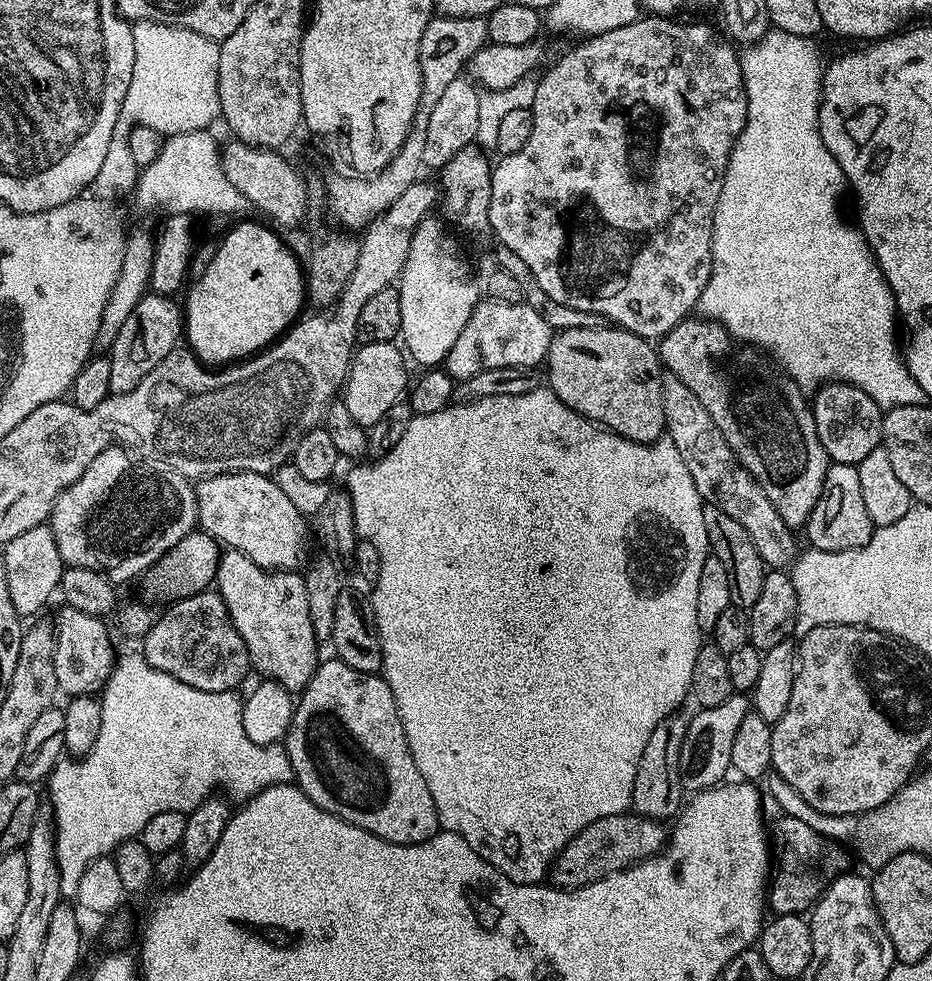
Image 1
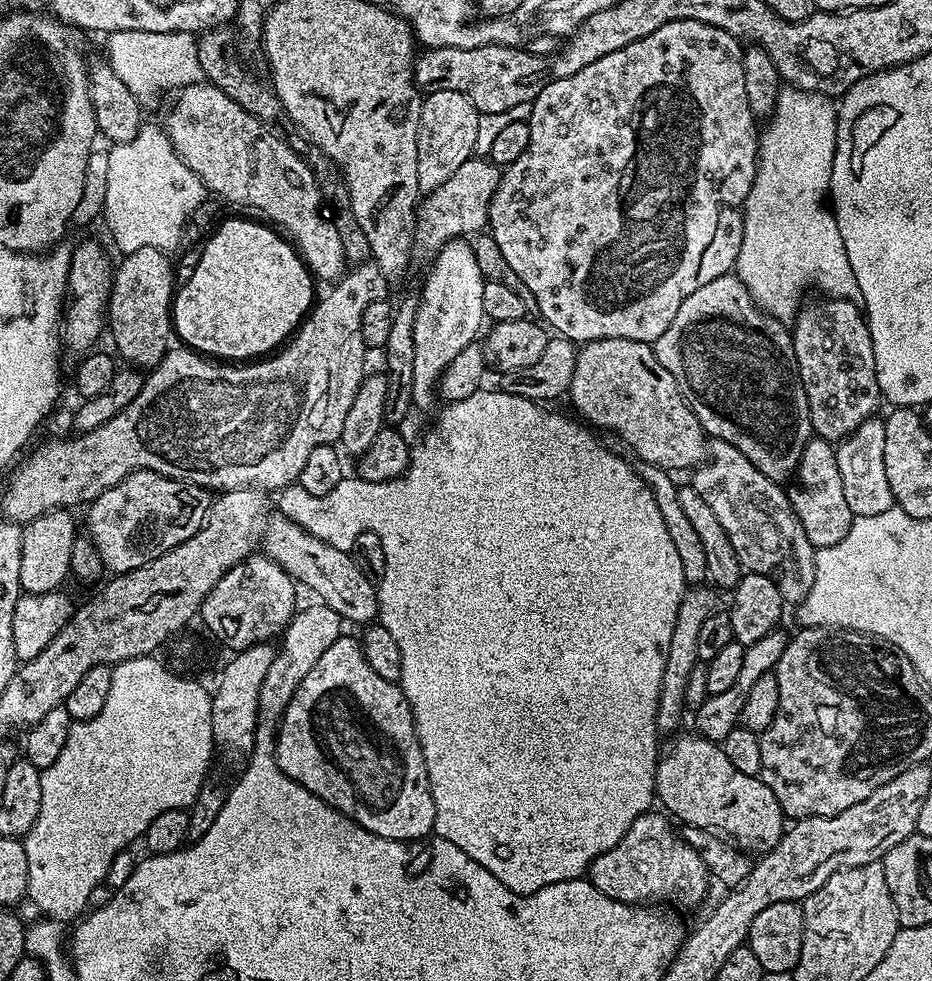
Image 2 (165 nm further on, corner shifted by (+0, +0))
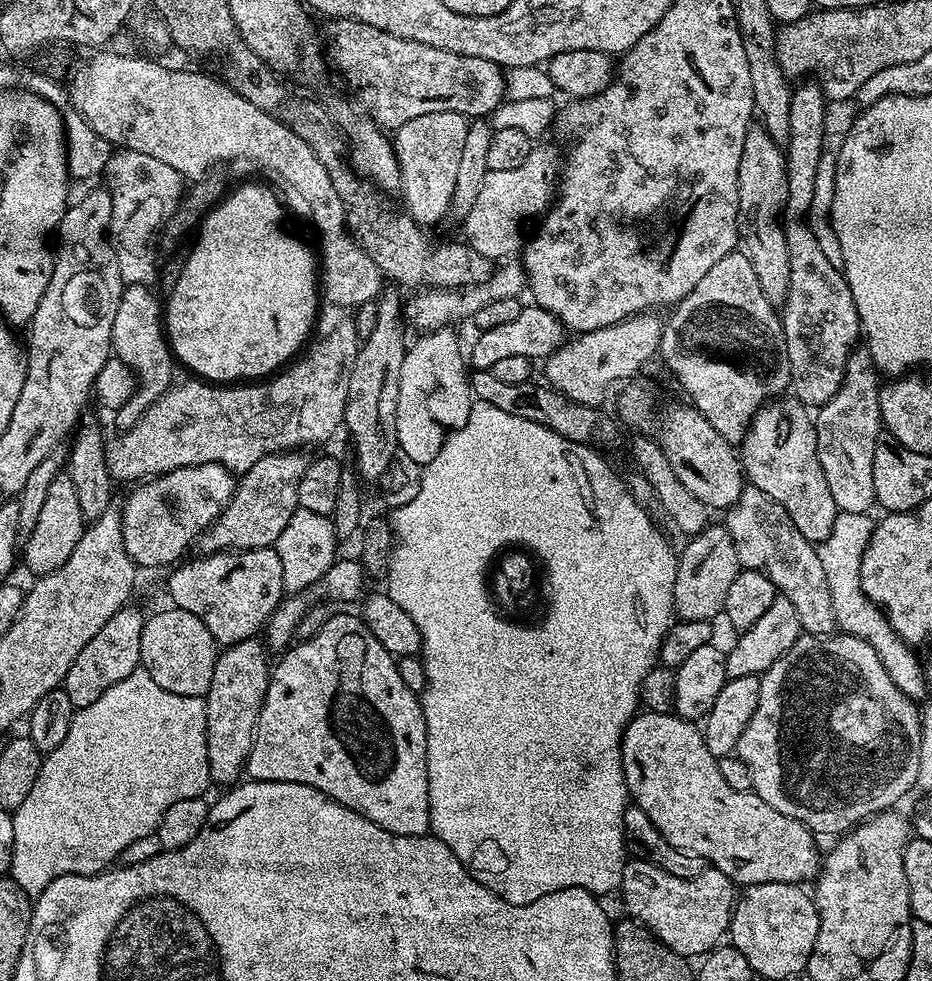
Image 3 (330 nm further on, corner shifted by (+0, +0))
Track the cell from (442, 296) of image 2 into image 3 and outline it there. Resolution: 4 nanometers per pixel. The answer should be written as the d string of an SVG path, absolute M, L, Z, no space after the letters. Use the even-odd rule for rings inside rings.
M441 326L433 332L417 335L417 340L407 345L402 362L402 378L398 382L396 442L406 458L414 458L414 462L421 466L438 455L450 433L466 426L466 418L470 418L474 403L466 352L460 349L459 338L450 329Z

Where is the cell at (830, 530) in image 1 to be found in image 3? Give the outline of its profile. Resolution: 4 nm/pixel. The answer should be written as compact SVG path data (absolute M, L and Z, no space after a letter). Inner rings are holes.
M773 398L759 408L748 435L738 448L746 480L778 501L782 510L807 540L819 542L828 537L834 526L837 506L830 494L822 464L818 462L818 438L813 413L795 398Z

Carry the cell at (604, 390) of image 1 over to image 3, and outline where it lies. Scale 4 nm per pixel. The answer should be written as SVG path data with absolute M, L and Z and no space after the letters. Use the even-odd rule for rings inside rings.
M641 378L625 383L619 389L620 397L616 400L616 408L620 411L619 419L625 425L636 428L637 433L652 434L660 424L660 432L655 433L656 440L662 448L662 454L670 461L674 474L686 485L686 490L698 498L710 510L727 510L738 502L738 498L746 486L746 473L741 465L737 449L706 418L697 408L684 404L672 404L660 412L660 420L656 417L656 392Z

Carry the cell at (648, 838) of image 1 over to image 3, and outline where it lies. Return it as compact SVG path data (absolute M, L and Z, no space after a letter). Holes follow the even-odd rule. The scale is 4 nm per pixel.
M629 859L622 870L622 882L618 889L618 896L624 899L624 908L629 917L637 924L643 924L656 935L662 943L670 946L679 956L685 958L703 957L712 951L725 939L732 923L732 910L734 907L734 885L732 879L711 866L702 875L687 880L674 878L674 874L666 874L658 866L645 860Z

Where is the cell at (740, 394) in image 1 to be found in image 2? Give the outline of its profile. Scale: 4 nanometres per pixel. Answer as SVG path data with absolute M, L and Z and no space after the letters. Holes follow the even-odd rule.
M729 274L714 278L714 282L706 282L706 286L694 290L694 294L682 302L678 314L674 314L674 322L666 326L666 334L654 341L654 347L658 362L674 374L674 382L678 382L684 401L692 407L698 422L712 440L730 442L730 446L742 450L766 478L784 482L795 476L802 450L813 439L814 433L792 334L785 321L758 307L739 276Z

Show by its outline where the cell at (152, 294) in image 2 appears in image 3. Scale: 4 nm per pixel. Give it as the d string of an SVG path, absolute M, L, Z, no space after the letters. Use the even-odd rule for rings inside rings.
M129 284L125 287L122 298L118 302L118 314L114 314L114 330L112 331L112 351L136 376L136 389L126 402L114 413L117 433L125 432L162 394L166 394L174 383L172 364L174 357L166 335L166 324L162 319L162 304L156 301L157 293L146 284Z

